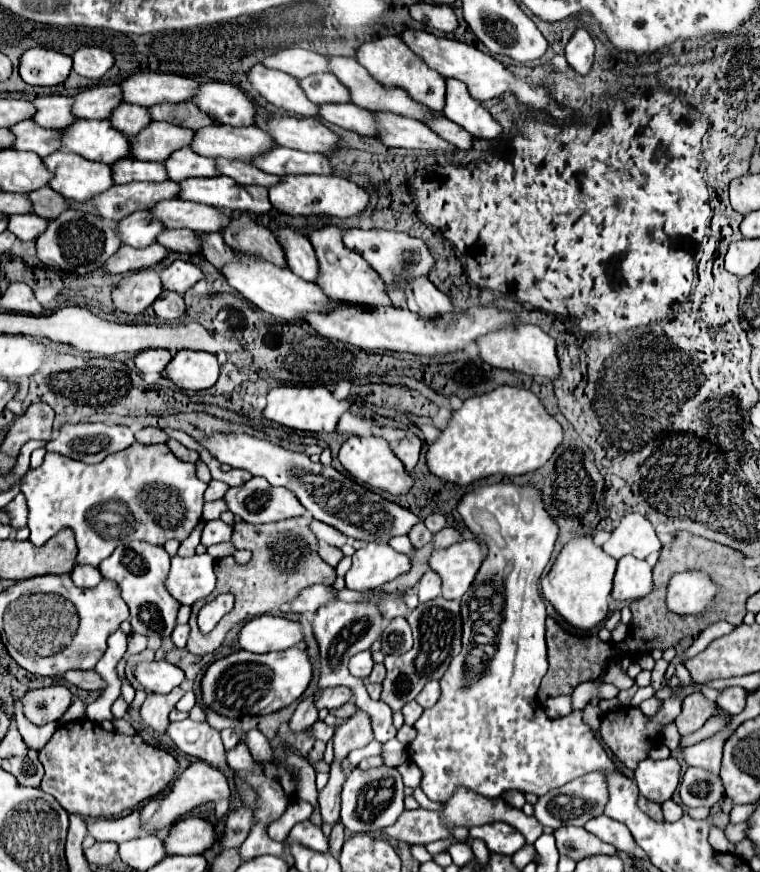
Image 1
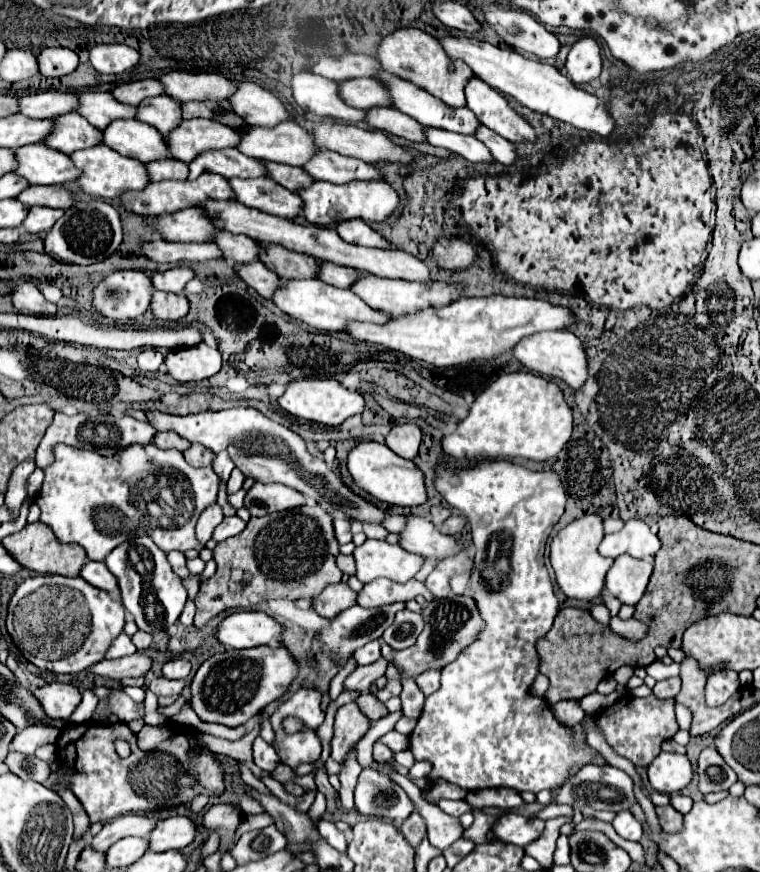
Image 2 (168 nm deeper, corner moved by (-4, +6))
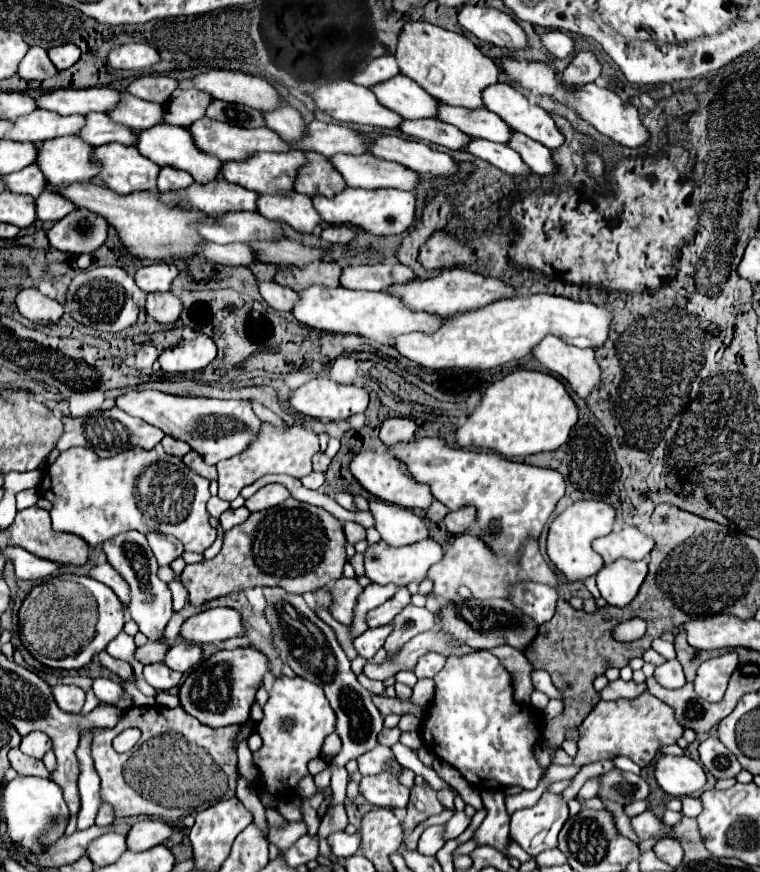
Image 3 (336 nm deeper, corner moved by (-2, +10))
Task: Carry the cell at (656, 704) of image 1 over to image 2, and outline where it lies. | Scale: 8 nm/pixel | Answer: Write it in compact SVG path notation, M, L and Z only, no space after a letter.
M669 677L669 679L657 681L655 687L653 687L653 693L661 699L671 699L679 693L679 689L681 689L681 679L679 677Z

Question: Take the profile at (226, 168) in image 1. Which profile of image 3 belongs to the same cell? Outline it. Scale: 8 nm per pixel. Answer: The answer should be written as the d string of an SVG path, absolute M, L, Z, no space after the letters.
M307 153L307 163L299 169L295 179L295 191L313 197L313 193L323 193L325 197L337 195L345 187L343 177L329 165L327 157L317 157L317 153Z

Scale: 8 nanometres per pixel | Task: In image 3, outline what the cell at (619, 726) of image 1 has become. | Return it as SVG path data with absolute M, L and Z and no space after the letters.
M643 691L635 699L615 699L615 701L599 701L593 711L585 717L585 721L579 727L581 739L579 739L579 751L577 757L573 759L573 765L563 767L563 765L549 765L545 783L547 787L553 781L563 781L563 779L573 779L577 771L593 761L601 759L613 759L615 755L625 755L631 761L635 761L639 767L649 765L661 745L675 743L683 735L683 727L675 721L675 711L665 705L661 699L653 697L649 691Z

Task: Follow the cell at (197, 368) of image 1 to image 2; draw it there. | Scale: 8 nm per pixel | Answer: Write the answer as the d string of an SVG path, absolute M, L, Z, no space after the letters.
M199 343L191 349L177 349L169 351L165 357L167 373L181 381L201 381L209 379L221 369L221 353L215 347Z

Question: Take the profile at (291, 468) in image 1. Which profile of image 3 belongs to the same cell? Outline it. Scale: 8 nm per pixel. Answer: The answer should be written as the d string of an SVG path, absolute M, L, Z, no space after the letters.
M127 391L125 395L117 397L117 407L123 409L125 413L133 415L133 417L139 417L139 419L147 421L149 425L159 427L165 435L189 443L191 449L201 453L205 457L205 463L209 463L209 465L217 465L223 459L231 459L237 453L243 453L257 439L257 435L261 431L261 419L255 415L255 411L253 411L249 401L173 397L173 395L167 395L167 393L161 393L161 391Z

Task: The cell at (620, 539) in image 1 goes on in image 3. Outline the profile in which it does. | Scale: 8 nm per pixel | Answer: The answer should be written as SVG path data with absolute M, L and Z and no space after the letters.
M625 525L621 531L613 531L601 539L595 539L591 545L605 559L605 563L611 563L617 557L627 557L633 561L643 559L655 547L655 541L637 527Z

